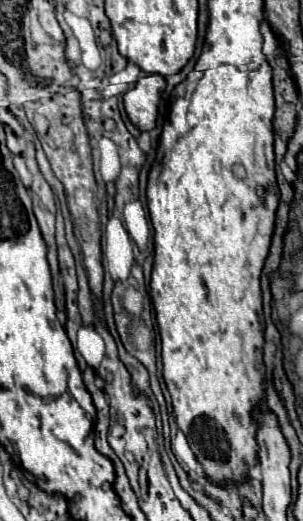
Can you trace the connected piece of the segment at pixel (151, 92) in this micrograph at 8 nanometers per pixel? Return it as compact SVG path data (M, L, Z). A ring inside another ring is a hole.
M144 75L136 81L134 89L130 89L124 95L126 113L128 113L130 121L140 131L154 129L162 89L164 89L164 77L162 75Z

